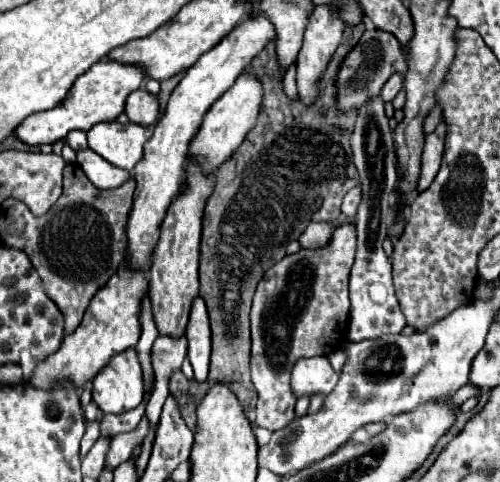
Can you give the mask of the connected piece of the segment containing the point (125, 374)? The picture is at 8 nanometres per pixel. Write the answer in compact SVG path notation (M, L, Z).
M127 348L93 380L93 400L105 414L123 414L143 400L143 370L135 348Z

